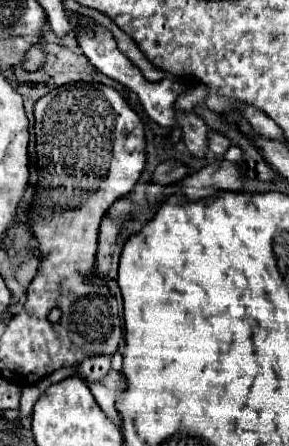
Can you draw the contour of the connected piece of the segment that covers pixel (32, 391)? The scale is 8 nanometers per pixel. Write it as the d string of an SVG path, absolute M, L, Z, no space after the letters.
M25 386L23 392L21 392L21 402L19 402L19 418L17 422L23 422L23 418L29 418L31 416L31 410L33 410L33 404L35 400L39 398L39 388L37 386Z

